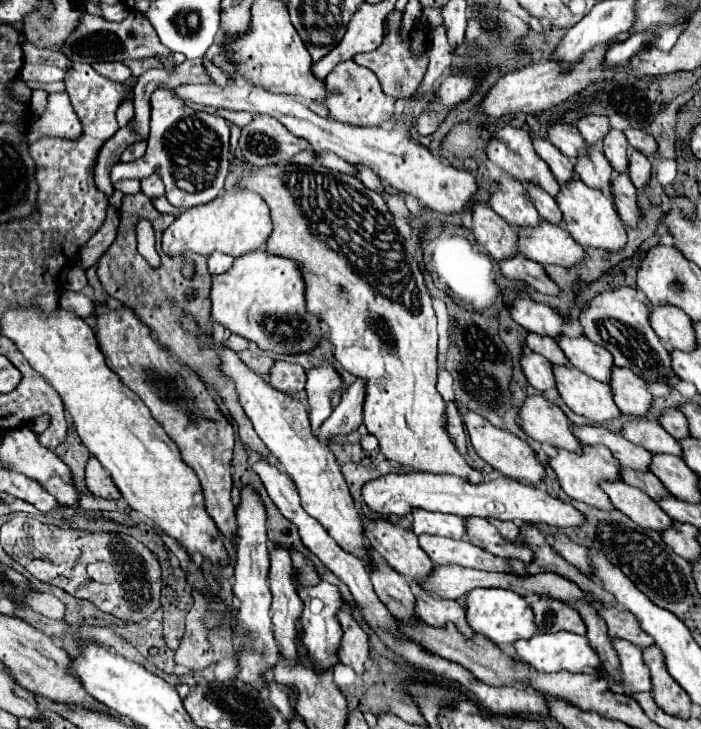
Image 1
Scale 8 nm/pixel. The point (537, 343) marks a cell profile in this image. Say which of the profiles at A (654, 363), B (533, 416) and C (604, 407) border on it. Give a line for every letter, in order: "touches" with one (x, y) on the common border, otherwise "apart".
A: apart
B: apart
C: touches (559, 364)

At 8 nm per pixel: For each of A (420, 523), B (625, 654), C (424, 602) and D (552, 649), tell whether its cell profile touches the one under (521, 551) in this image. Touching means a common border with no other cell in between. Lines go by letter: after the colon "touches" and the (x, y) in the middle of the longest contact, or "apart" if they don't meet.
A: touches (465, 528)
B: apart
C: apart
D: apart

